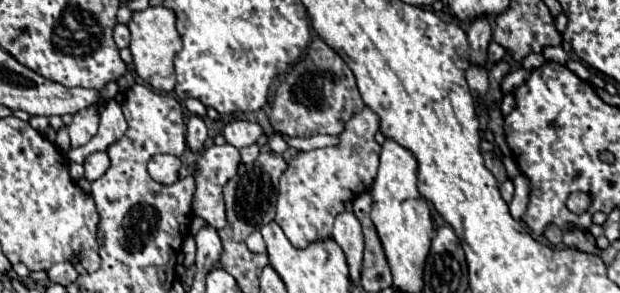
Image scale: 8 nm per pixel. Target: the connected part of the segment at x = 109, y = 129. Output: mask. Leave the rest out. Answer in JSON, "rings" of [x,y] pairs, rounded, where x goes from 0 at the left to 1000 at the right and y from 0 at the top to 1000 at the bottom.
{"rings":[[[174,341],[174,362],[161,389],[161,437],[158,437],[155,464],[142,491],[113,512],[110,519],[110,553],[132,560],[145,526],[171,512],[177,491],[184,491],[187,478],[194,478],[200,464],[203,437],[206,430],[203,430],[200,389],[194,375],[194,355],[187,341]]]}

